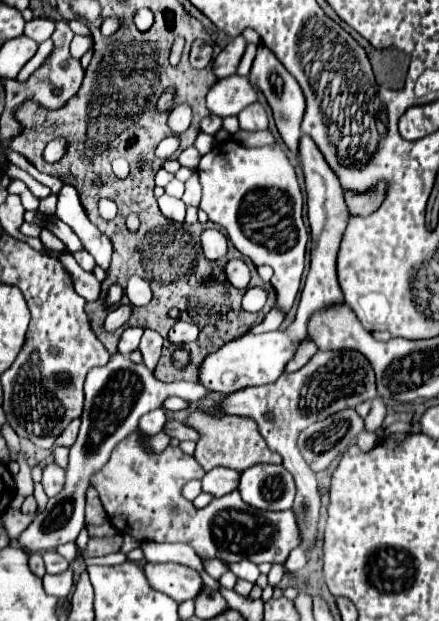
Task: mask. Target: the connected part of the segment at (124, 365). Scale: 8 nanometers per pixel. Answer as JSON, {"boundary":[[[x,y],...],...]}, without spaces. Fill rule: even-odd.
{"boundary":[[[115,353],[107,365],[103,367],[95,367],[89,371],[87,379],[85,379],[85,409],[83,409],[83,415],[81,415],[81,429],[79,429],[79,435],[77,435],[77,441],[73,443],[73,447],[69,449],[69,469],[67,469],[67,483],[65,483],[65,489],[57,495],[57,497],[51,497],[45,511],[39,513],[35,517],[35,521],[21,533],[19,537],[19,543],[21,547],[25,547],[27,551],[53,551],[57,545],[63,545],[63,543],[69,543],[69,541],[75,541],[77,535],[81,533],[81,529],[85,527],[85,491],[87,487],[91,485],[89,483],[89,477],[93,475],[93,471],[101,469],[105,465],[105,461],[109,459],[113,447],[117,447],[119,441],[123,441],[127,435],[131,435],[137,425],[139,425],[139,417],[161,407],[165,397],[169,395],[177,395],[189,403],[195,403],[199,399],[203,399],[207,395],[207,391],[199,385],[199,383],[183,383],[183,381],[173,381],[173,383],[163,383],[159,379],[153,377],[153,371],[149,371],[143,363],[137,365],[133,363],[131,359],[123,357],[121,353]]]}

